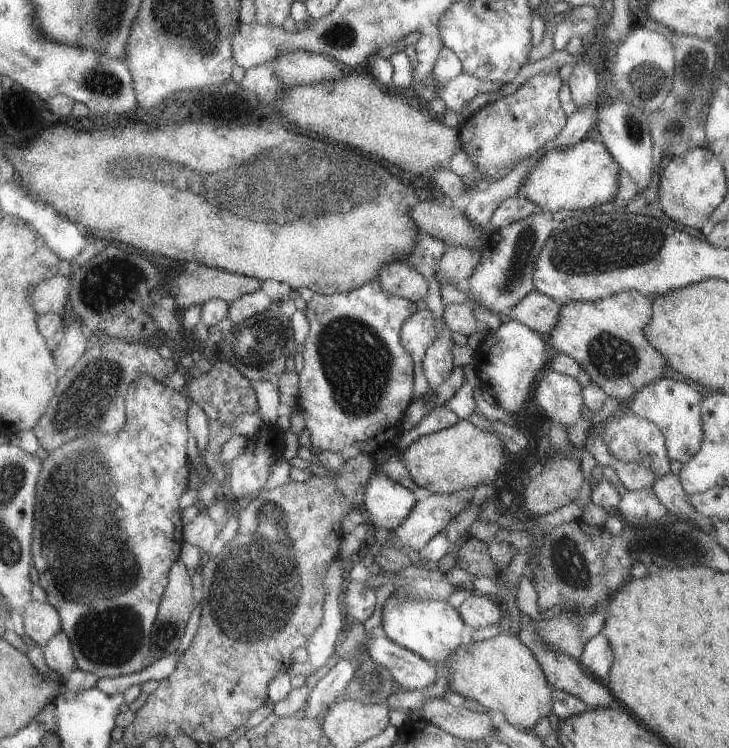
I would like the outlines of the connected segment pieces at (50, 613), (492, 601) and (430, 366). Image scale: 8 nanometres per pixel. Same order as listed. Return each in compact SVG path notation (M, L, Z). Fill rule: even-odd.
M30 601L21 611L25 639L43 646L60 630L57 612L47 602Z
M472 592L456 610L463 620L463 625L473 629L495 625L503 615L495 598L487 595L477 596Z
M442 326L441 334L427 346L421 367L429 390L435 389L440 383L443 383L454 368L451 357L451 346L454 342L451 340L451 336L453 336L451 330Z

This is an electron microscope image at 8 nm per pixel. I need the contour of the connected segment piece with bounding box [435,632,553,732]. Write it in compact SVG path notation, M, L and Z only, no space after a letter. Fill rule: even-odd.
M500 632L467 646L460 644L445 662L435 666L436 680L445 676L445 682L449 682L446 697L451 695L456 700L462 697L477 702L485 710L501 714L511 726L530 732L535 723L547 718L551 711L553 689L545 681L531 650L527 650L516 636Z

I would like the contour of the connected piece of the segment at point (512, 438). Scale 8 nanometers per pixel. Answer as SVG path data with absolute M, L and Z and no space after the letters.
M476 406L466 420L471 422L476 428L497 436L502 441L505 450L513 455L521 454L521 452L527 449L529 440L527 440L528 436L526 433L523 434L523 432L519 432L515 426L509 427L498 421L485 419L480 413L476 412Z

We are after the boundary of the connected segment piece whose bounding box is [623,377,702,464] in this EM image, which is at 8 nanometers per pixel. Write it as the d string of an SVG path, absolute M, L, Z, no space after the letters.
M660 377L657 381L636 391L623 406L629 413L655 424L663 436L668 460L683 464L700 448L702 438L699 413L701 394L702 392L693 390L687 382Z

